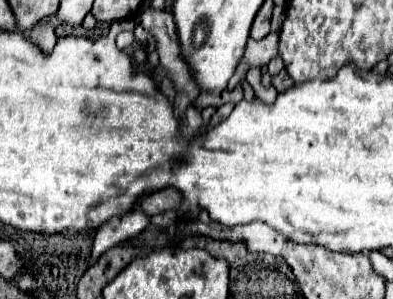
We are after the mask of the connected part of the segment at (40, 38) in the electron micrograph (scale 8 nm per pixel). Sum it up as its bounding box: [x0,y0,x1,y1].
[29,23,57,53]

